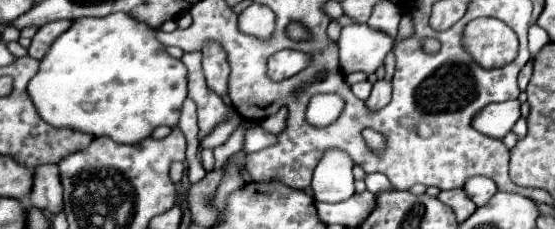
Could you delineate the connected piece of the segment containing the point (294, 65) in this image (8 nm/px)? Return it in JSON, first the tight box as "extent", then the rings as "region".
{"extent":[269,49,309,81],"region":[[[291,49],[277,51],[269,57],[269,77],[277,81],[287,79],[299,73],[303,67],[307,67],[307,63],[309,63],[309,55],[301,51],[291,51]]]}

